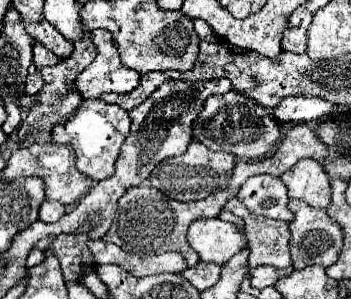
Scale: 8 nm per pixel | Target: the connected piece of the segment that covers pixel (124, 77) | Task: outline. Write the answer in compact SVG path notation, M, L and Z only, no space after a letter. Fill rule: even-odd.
M92 30L92 42L98 48L96 60L78 74L74 80L74 88L84 100L98 98L104 92L118 92L126 94L138 86L140 72L134 72L122 66L118 50L110 40L110 32L106 30Z

